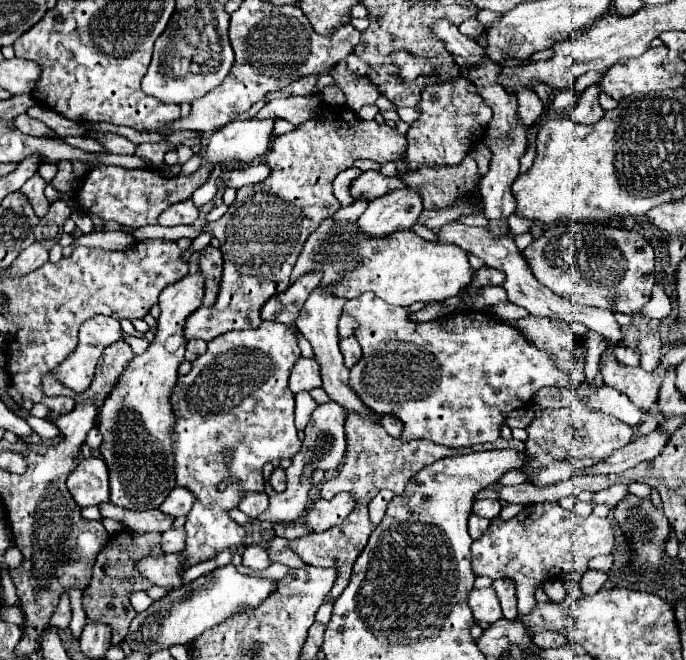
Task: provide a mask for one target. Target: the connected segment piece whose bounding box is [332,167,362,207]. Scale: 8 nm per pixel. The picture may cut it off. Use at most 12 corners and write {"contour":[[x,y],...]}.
{"contour":[[357,168],[340,172],[333,181],[333,194],[341,207],[352,205],[351,182],[361,174]]}

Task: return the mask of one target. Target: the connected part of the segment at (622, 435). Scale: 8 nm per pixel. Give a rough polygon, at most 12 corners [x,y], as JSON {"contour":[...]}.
{"contour":[[575,400],[527,428],[531,482],[573,478],[633,428]]}

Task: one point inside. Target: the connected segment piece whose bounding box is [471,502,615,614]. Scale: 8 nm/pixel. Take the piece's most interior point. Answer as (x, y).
(543, 541)

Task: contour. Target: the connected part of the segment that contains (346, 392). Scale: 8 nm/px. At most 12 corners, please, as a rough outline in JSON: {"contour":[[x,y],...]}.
{"contour":[[317,288],[299,332],[321,366],[323,390],[347,414],[373,414],[349,388],[337,322],[343,298]]}

